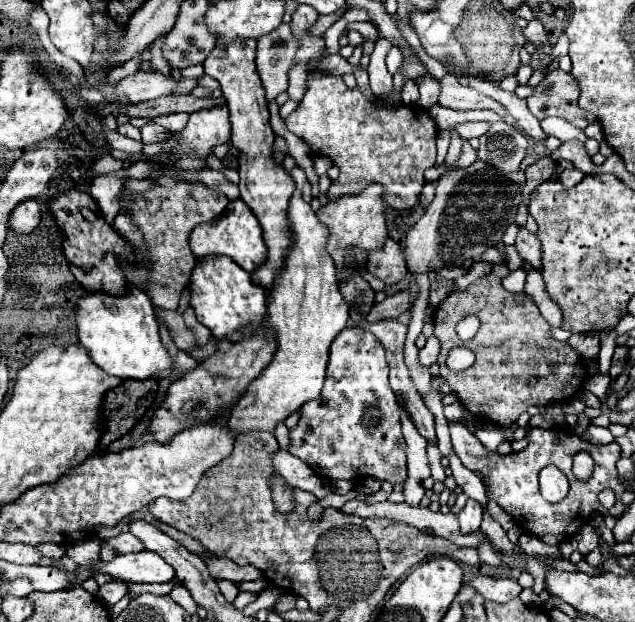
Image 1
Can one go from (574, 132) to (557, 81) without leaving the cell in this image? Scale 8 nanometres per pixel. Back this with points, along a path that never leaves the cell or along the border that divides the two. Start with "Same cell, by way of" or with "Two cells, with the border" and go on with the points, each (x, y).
Two cells, with the border (540, 120), (547, 119), (551, 116), (561, 117), (562, 119), (565, 119), (566, 121), (572, 123), (572, 125), (578, 127), (578, 129), (584, 130)

